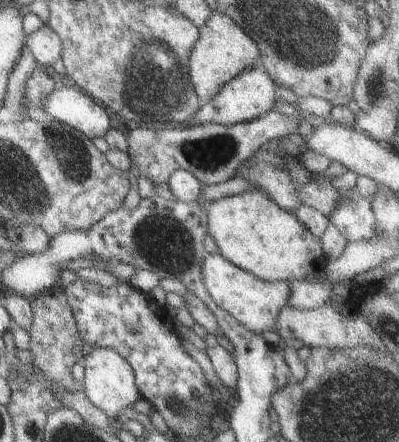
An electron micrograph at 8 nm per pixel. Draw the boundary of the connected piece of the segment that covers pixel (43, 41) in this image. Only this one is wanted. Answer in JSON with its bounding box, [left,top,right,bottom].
[23,23,61,68]

